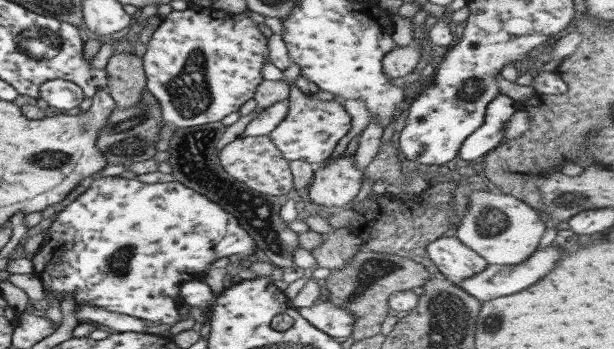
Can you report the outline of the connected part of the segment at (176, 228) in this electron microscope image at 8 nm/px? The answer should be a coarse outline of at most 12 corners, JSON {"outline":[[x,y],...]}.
{"outline":[[98,177],[30,260],[59,302],[174,324],[180,284],[255,257],[180,182]]}

